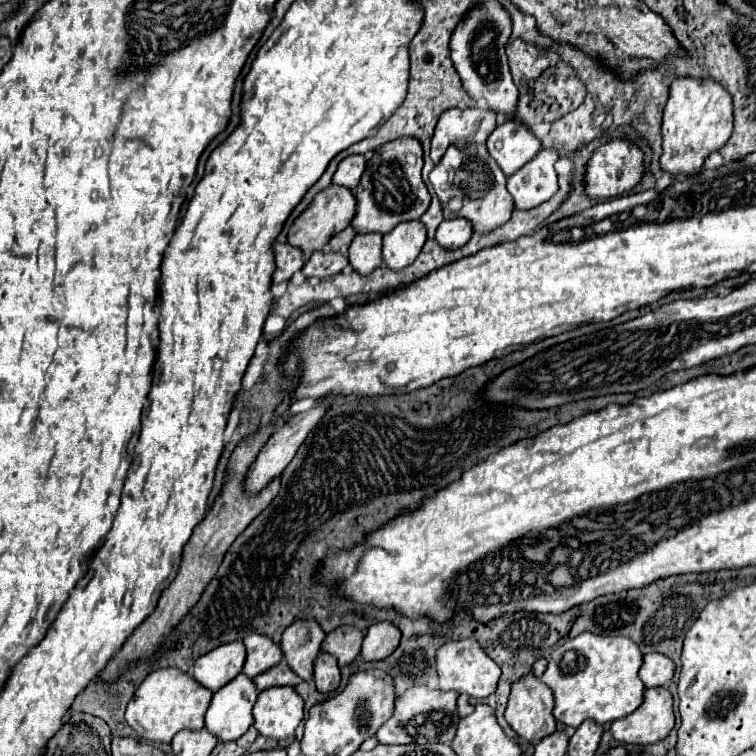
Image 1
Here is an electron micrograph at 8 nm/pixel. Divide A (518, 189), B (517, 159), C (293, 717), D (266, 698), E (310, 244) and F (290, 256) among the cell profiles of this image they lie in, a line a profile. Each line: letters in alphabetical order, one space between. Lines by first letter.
A
B
C D
E
F

